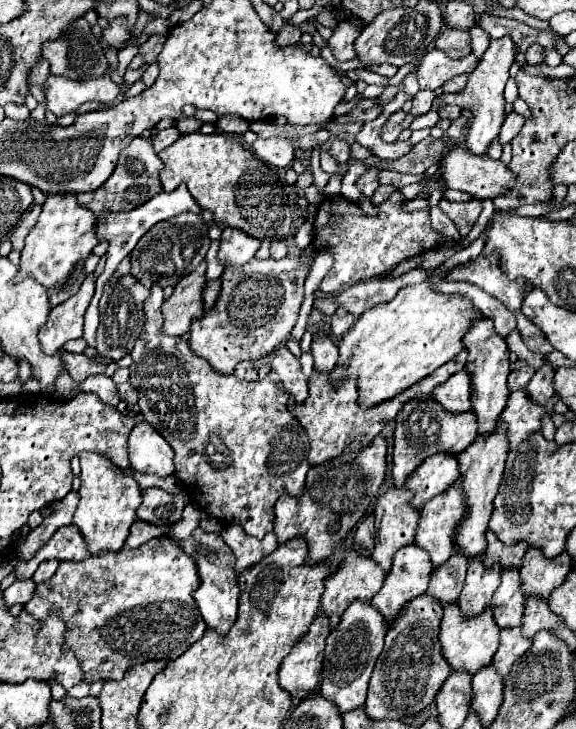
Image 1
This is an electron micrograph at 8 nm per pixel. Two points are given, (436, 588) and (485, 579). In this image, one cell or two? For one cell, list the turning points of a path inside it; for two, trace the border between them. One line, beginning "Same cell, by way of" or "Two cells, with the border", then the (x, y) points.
Two cells, with the border (457, 603), (458, 598), (461, 596), (462, 588), (464, 588), (465, 577), (467, 574), (469, 561)

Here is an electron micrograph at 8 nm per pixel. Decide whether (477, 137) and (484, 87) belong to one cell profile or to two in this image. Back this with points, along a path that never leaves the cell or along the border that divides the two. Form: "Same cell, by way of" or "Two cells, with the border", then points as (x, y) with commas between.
Same cell, by way of (483, 112)

